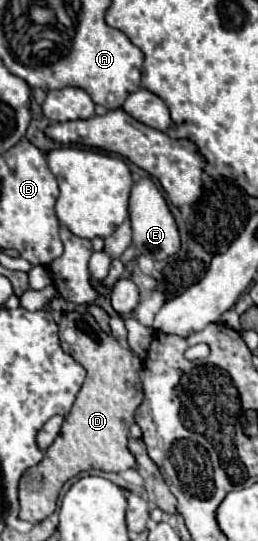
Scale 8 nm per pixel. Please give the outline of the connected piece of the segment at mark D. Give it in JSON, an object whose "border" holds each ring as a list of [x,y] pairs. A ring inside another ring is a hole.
{"border":[[[74,310],[62,316],[60,322],[60,344],[62,348],[86,370],[86,380],[76,396],[76,402],[66,416],[58,438],[46,450],[46,456],[40,464],[28,468],[22,474],[18,498],[20,498],[20,518],[26,522],[42,522],[56,510],[56,500],[60,488],[72,476],[86,470],[104,470],[104,472],[122,472],[134,468],[136,460],[128,450],[128,430],[134,424],[134,412],[140,406],[142,382],[140,370],[142,364],[124,348],[114,336],[102,332],[98,322],[86,310]],[[66,328],[74,328],[78,332],[78,340],[74,344],[64,342],[62,334]]]}

